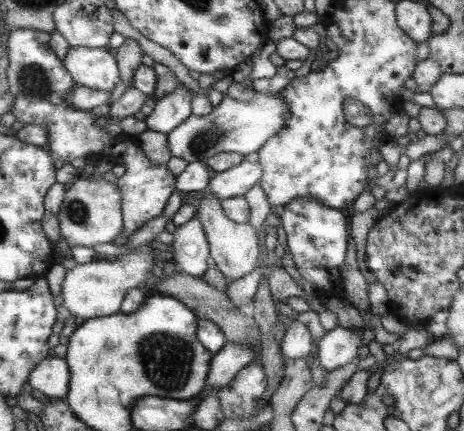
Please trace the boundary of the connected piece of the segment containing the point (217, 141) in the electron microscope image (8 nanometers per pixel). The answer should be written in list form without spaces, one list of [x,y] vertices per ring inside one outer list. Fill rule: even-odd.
[[[255,93],[252,101],[249,102],[238,102],[225,94],[219,95],[214,100],[214,106],[210,114],[203,117],[190,115],[167,134],[167,147],[170,156],[181,158],[185,162],[199,161],[202,163],[210,156],[220,152],[235,152],[240,155],[249,154],[254,156],[254,153],[261,148],[262,144],[265,144],[268,139],[271,139],[271,136],[282,130],[282,127],[285,127],[287,110],[288,106],[284,104],[281,94],[264,96],[263,94]]]

